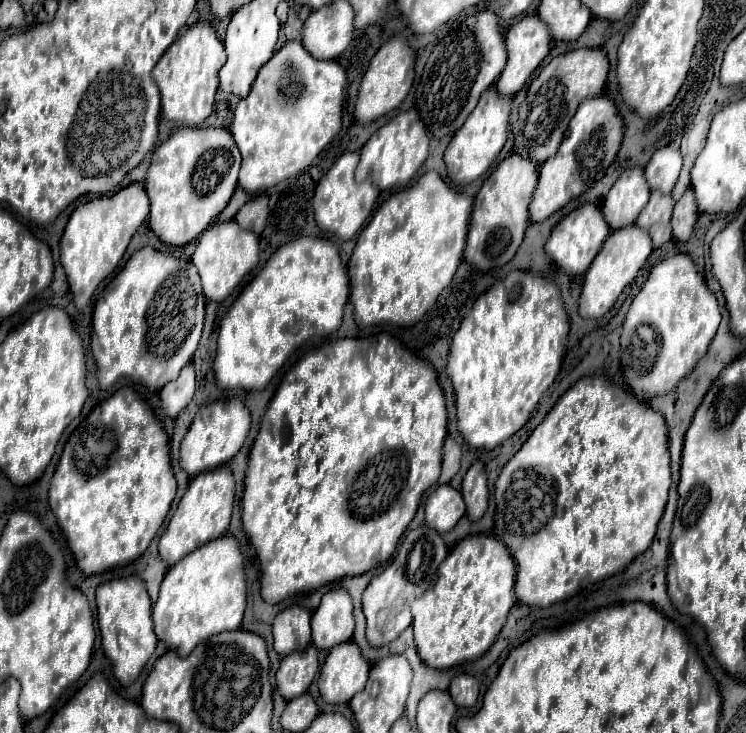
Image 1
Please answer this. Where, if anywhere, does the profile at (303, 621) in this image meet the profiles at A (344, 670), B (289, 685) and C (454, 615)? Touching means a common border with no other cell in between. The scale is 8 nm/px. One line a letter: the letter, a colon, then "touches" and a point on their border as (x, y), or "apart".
A: apart
B: touches (296, 650)
C: apart

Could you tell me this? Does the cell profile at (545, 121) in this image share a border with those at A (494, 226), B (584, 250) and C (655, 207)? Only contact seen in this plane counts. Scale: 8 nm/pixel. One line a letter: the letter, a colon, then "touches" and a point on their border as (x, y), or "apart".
A: touches (527, 158)
B: apart
C: apart

